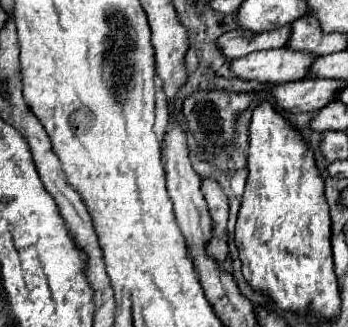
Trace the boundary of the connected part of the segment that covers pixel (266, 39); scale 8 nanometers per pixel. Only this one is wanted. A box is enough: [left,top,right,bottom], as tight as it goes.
[219,25,291,59]

